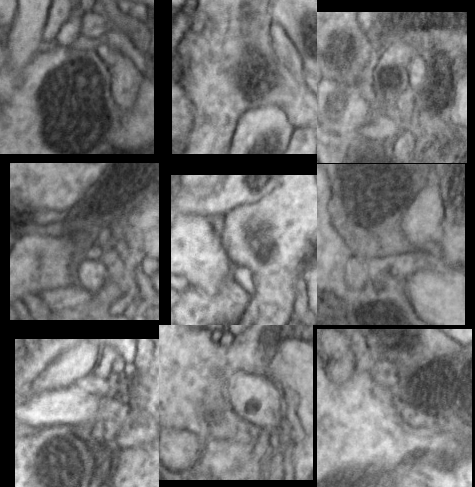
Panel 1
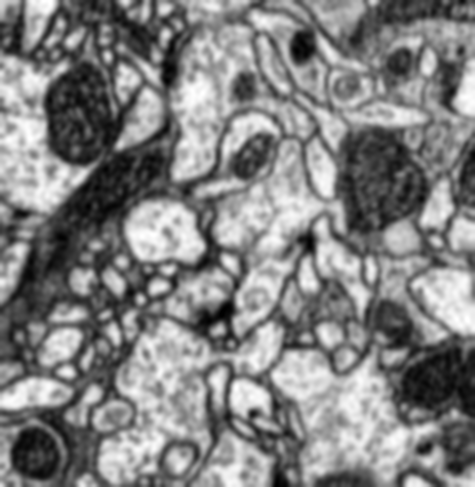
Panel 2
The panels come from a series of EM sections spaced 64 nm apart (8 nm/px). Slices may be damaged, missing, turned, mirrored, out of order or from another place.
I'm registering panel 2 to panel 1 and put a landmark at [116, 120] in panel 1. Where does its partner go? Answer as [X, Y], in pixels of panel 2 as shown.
[121, 129]

